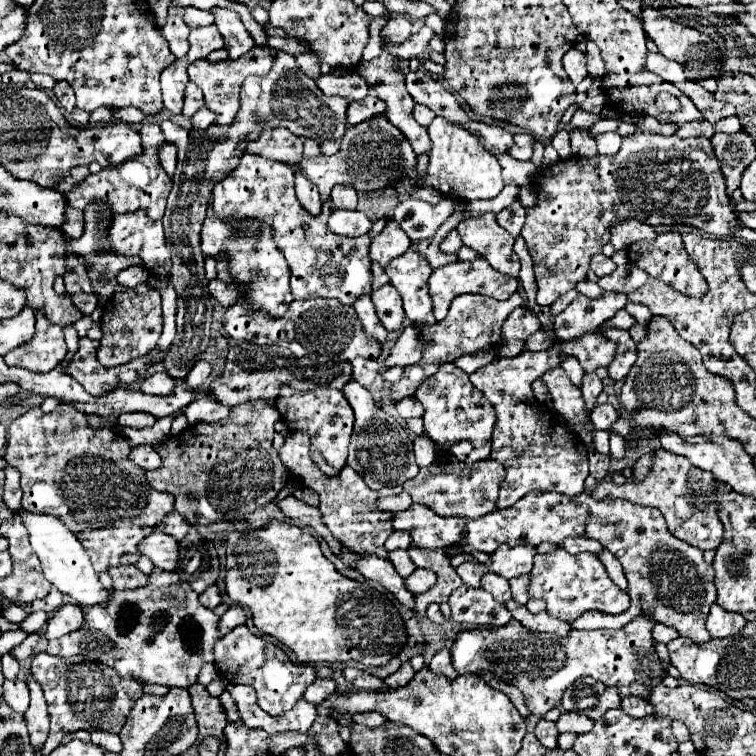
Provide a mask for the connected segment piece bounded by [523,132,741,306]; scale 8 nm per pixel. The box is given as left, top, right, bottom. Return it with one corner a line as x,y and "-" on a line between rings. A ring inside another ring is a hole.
635,132
625,136
623,142
615,156
573,156
535,174
535,186
539,182
537,206
527,210
523,238
533,258
539,306
553,304
561,294
587,278
589,260
609,242
611,226
631,218
649,226
651,220
663,220
663,216
655,216
655,208
647,208
647,200
659,192
659,180
675,180
675,188
695,192
695,204
683,204
687,216
679,216
679,224
691,224
719,238
733,236
735,228
741,228
709,138
683,140

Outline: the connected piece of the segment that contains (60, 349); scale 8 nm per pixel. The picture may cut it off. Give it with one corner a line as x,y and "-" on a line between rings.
43,312
35,314
37,314
37,324
33,340
5,354
5,362
9,366
19,366
31,372
49,372
63,360
63,356
67,354
67,346
63,330
51,324
43,316

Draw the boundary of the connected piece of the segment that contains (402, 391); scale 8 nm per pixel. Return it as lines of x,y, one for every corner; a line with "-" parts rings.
461,294
461,296
457,296
451,302
447,318
433,324
433,326
427,326
427,330
423,330
423,334
425,334
423,336
423,358
417,364
411,364
411,366
405,368
403,378
397,384
393,384
393,388
391,388
391,398
401,400
403,396
415,394
419,384
423,380
427,380
431,374
435,374
443,362
453,362
459,356
475,354
475,352
481,352
485,348
493,348
501,340
503,320
517,306
521,306
521,302
523,302
523,298
519,294
513,294
503,302
499,302
495,298
481,296
481,294

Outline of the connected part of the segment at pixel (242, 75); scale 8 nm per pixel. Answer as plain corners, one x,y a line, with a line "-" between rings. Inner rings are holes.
255,46
251,52
247,52
245,56
241,56
239,60
221,60
221,62
207,62
205,58
203,60
195,60
191,66
189,66
189,80
195,82
203,94
205,94
205,106
215,112
215,124
219,126
227,126
227,124
233,124
237,112
239,112
239,90
243,80
251,74
257,74
257,76
263,76
269,72
271,68
271,54
273,50
269,48
263,48
263,46

